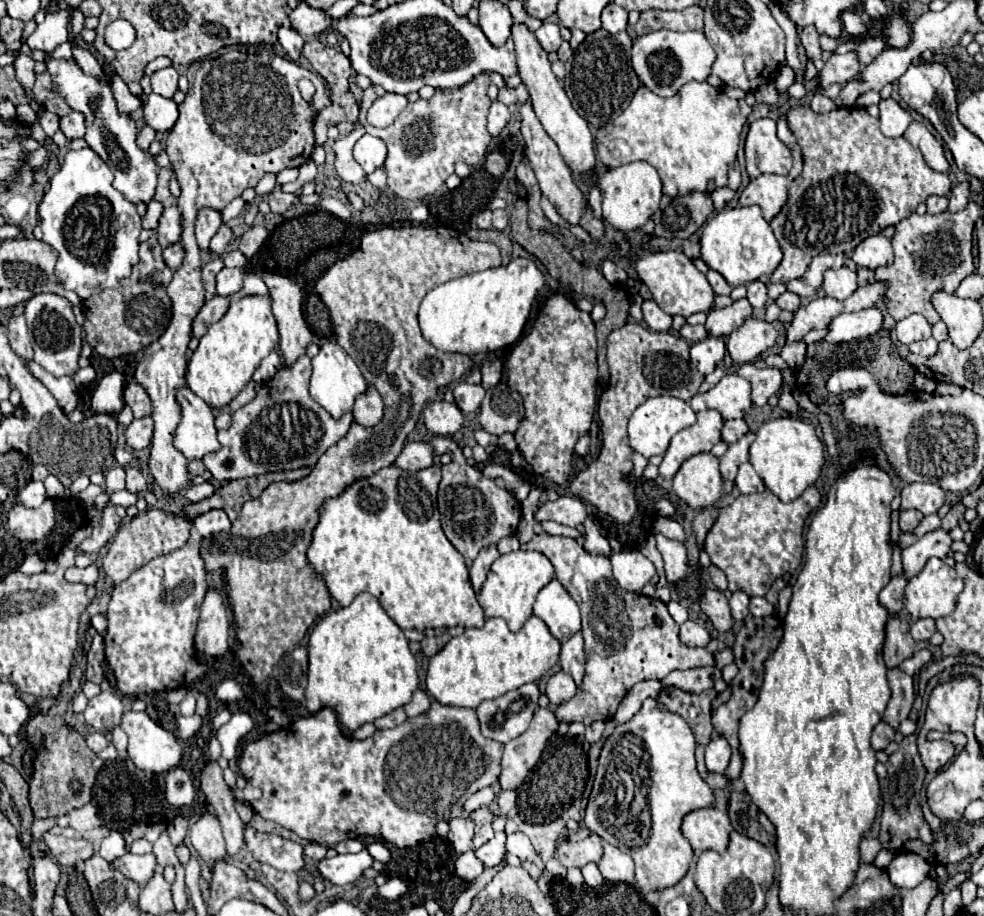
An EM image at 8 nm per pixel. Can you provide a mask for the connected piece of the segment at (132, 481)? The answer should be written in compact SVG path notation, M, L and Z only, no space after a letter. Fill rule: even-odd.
M128 464L124 470L126 473L127 490L130 490L130 492L140 492L140 490L146 490L146 480L144 480L142 472L140 472L136 466Z

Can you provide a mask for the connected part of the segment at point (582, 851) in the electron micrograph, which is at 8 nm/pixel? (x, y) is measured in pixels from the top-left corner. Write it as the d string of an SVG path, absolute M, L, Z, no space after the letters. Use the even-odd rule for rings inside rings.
M592 834L580 842L562 842L558 846L558 860L566 868L584 868L588 862L600 862L602 838Z

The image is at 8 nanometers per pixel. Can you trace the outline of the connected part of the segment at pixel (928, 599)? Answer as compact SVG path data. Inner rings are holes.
M930 558L904 592L904 606L912 618L942 618L956 608L956 598L964 584L954 568L940 558Z

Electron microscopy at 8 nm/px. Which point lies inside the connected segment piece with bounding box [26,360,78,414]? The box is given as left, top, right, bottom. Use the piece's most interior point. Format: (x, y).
(63, 389)

